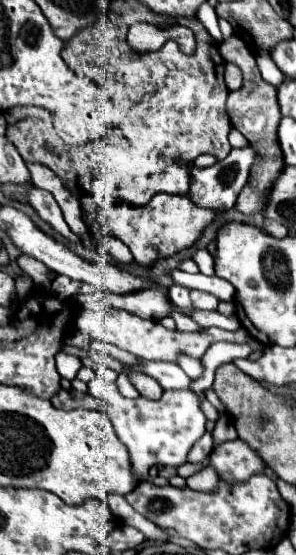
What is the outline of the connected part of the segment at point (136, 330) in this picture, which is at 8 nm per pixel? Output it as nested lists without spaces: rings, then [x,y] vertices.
[[[113,310],[111,314],[97,314],[97,312],[81,312],[83,320],[81,320],[81,332],[89,334],[95,340],[103,340],[109,342],[121,350],[127,350],[131,354],[135,354],[137,358],[143,360],[159,360],[159,362],[173,362],[177,364],[177,356],[179,354],[187,354],[191,358],[201,358],[205,354],[205,350],[219,340],[228,342],[237,342],[243,344],[251,339],[251,336],[244,328],[236,331],[227,331],[221,328],[207,328],[201,334],[183,334],[177,330],[165,330],[157,320],[145,320],[139,318],[135,314],[123,312],[123,310]]]

